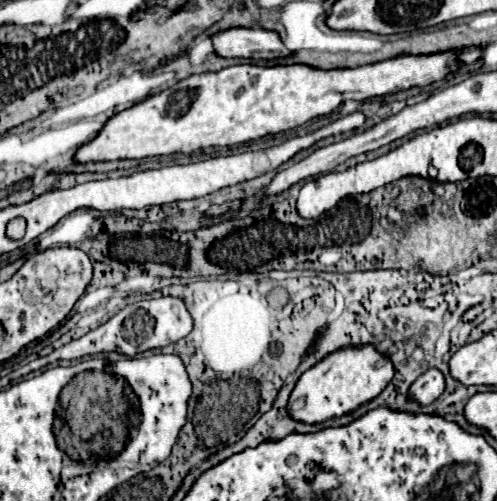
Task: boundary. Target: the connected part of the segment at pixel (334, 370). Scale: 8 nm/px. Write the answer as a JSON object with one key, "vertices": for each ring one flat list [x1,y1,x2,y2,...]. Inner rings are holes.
{"vertices":[[374,344,340,348,328,354,324,360,314,364,298,378,296,388,292,390,288,400,288,414,296,420,304,420,310,424,342,416,378,396,388,386,392,376,394,376,392,360,382,352,378,352]]}

